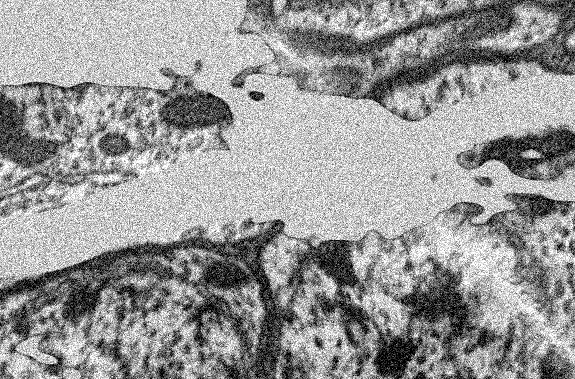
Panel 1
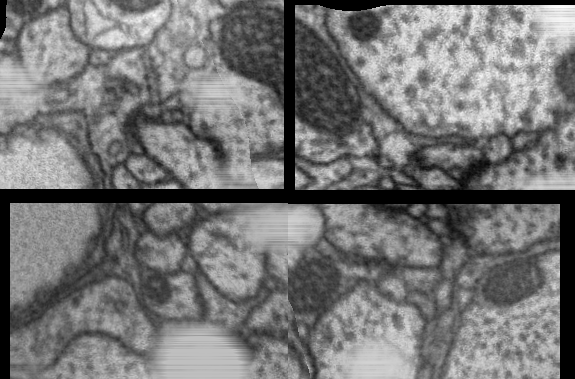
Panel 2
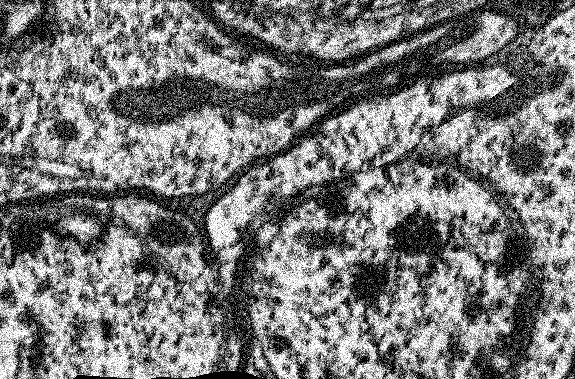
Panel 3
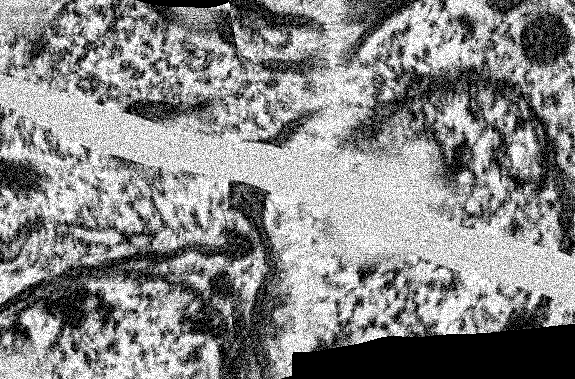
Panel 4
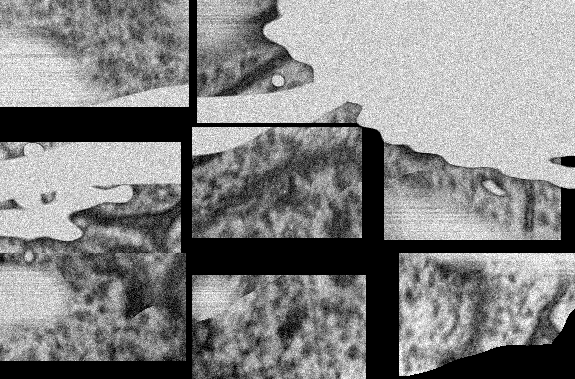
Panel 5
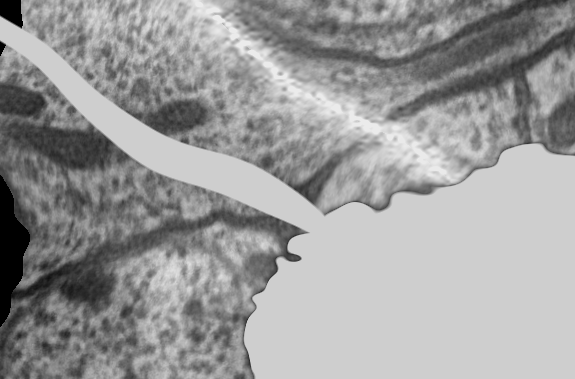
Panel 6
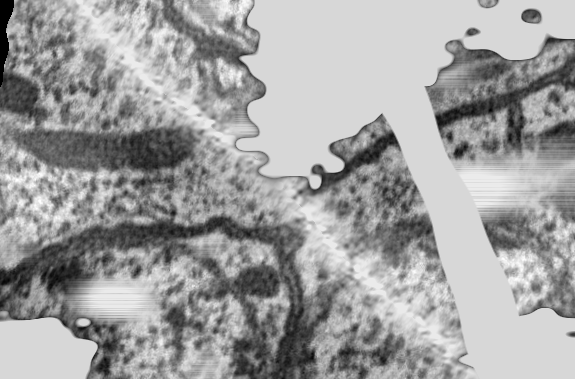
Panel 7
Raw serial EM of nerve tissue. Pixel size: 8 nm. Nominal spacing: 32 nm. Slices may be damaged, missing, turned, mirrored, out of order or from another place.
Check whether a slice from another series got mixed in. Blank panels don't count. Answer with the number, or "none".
2

